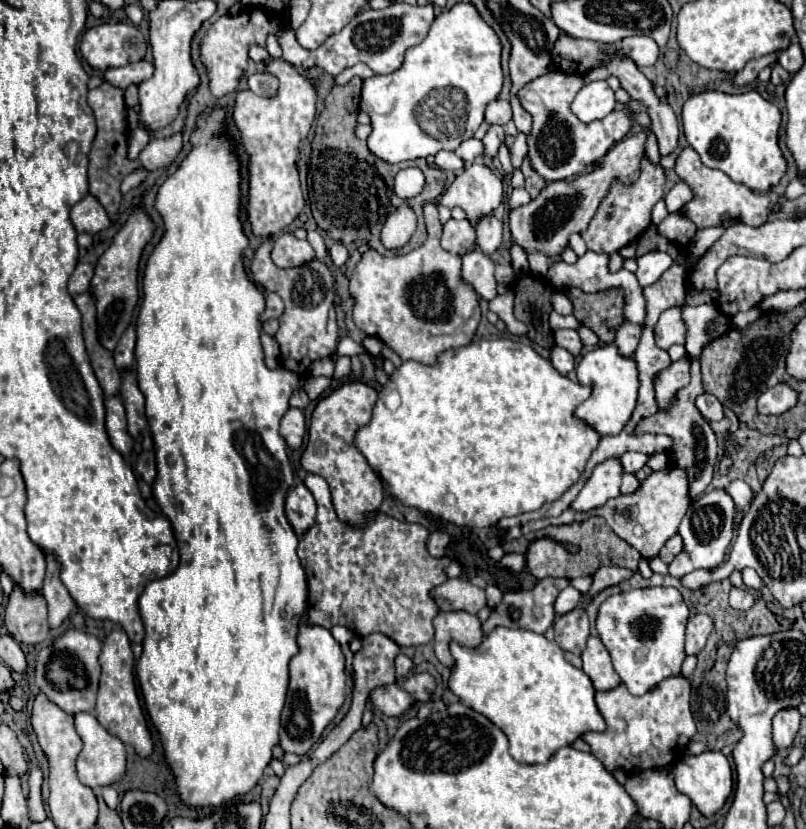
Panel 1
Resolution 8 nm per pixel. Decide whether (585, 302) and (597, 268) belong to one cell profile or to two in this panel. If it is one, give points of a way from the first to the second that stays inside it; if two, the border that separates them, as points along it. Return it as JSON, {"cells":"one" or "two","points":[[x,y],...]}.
{"cells":"two","points":[[564,291],[570,288],[579,288],[585,293],[596,293],[597,291],[609,290],[610,288],[623,288],[626,292],[624,307],[626,320]]}

